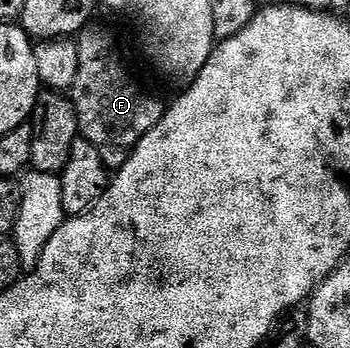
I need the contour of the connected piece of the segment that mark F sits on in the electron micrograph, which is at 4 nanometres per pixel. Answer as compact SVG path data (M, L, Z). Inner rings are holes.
M94 27L83 28L76 37L78 53L80 54L80 70L76 74L72 99L78 115L78 131L81 139L92 142L92 146L96 146L100 158L104 158L106 168L117 170L124 166L124 162L128 162L128 158L132 154L132 150L136 150L140 138L144 138L144 134L148 134L148 130L152 130L152 126L156 126L160 122L160 118L166 113L167 105L161 104L156 97L149 96L130 77L129 70L114 57L114 52L110 49L109 34Z

